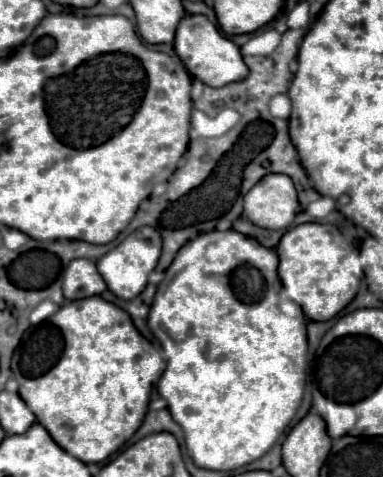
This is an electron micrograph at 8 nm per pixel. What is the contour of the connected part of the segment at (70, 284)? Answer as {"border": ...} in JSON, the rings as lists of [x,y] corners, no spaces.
{"border":[[[74,259],[64,271],[64,297],[68,301],[100,295],[106,289],[102,275],[98,275],[96,263],[90,259]]]}

